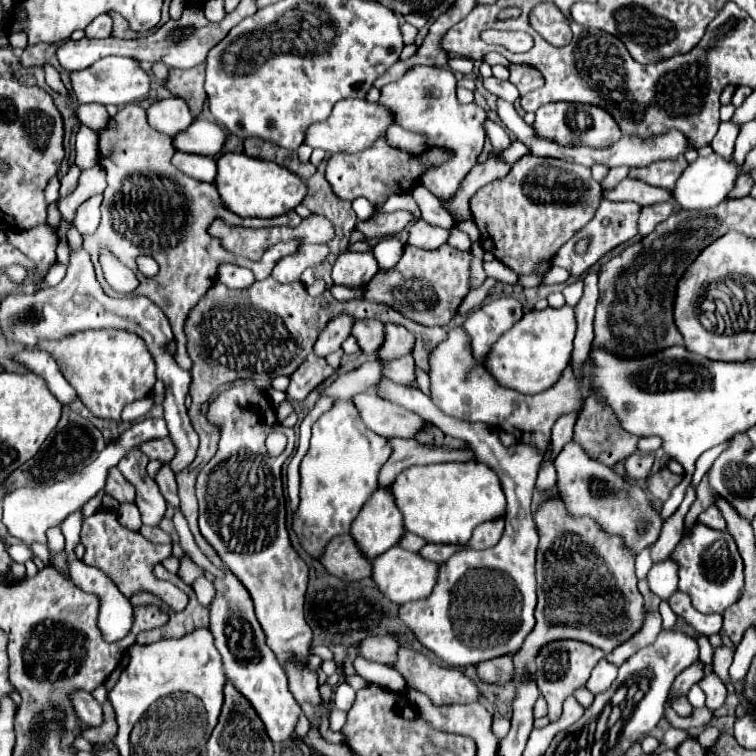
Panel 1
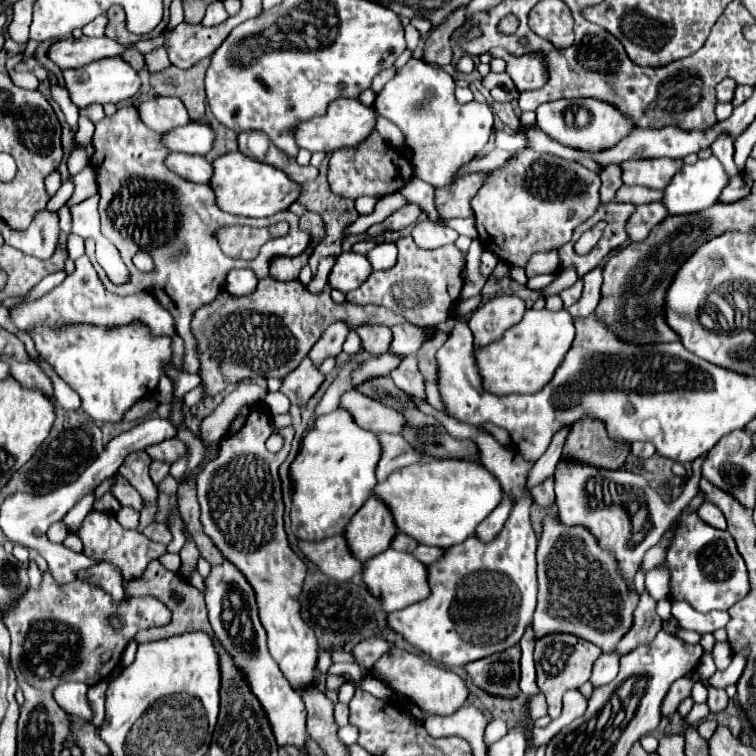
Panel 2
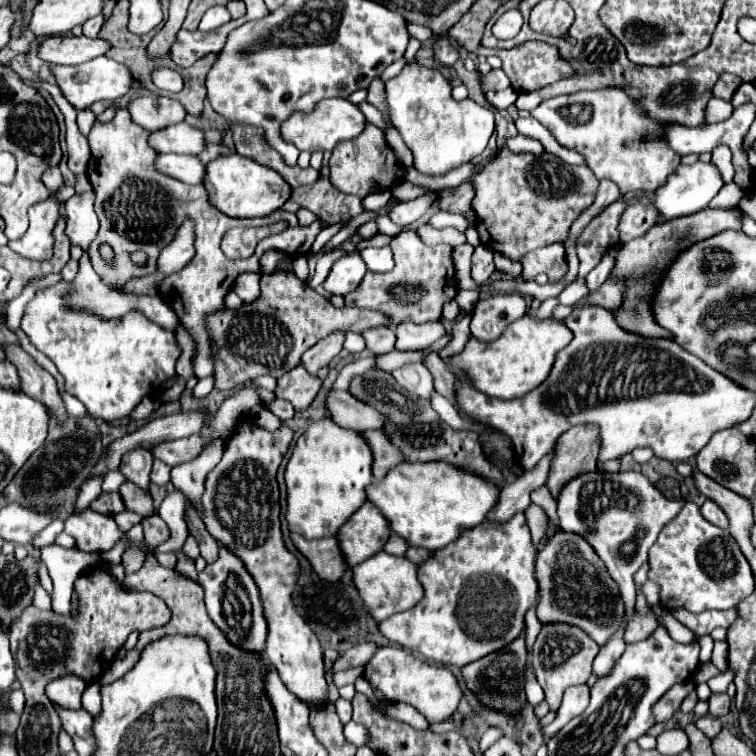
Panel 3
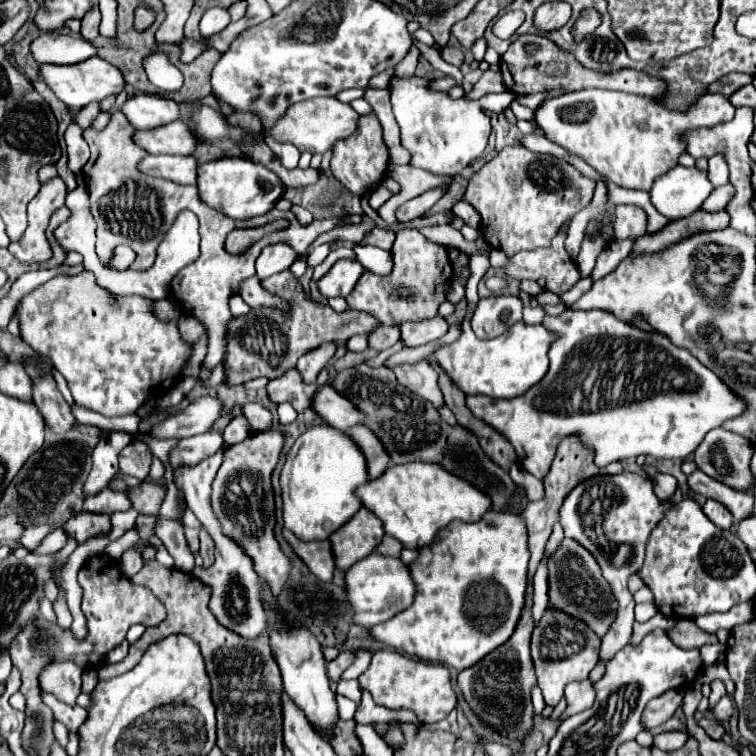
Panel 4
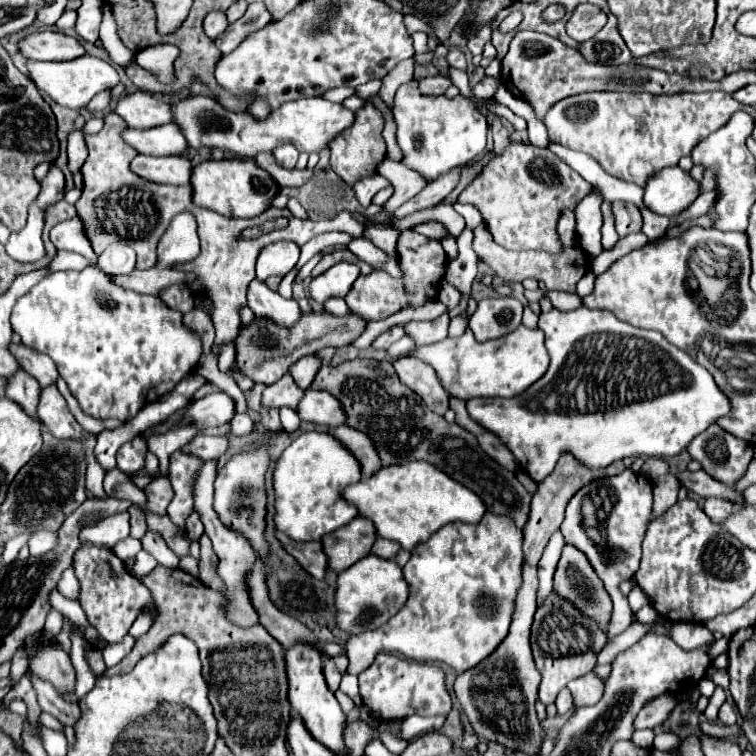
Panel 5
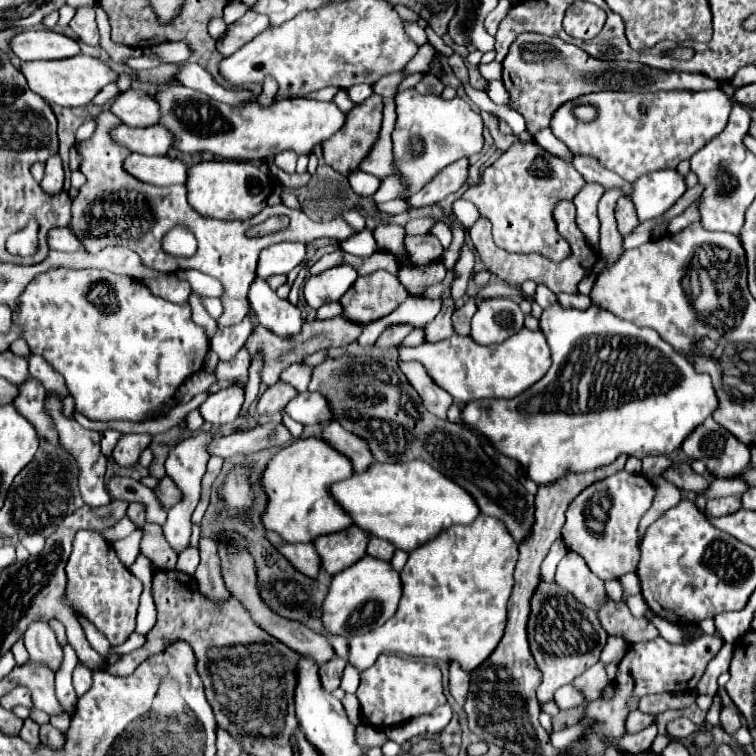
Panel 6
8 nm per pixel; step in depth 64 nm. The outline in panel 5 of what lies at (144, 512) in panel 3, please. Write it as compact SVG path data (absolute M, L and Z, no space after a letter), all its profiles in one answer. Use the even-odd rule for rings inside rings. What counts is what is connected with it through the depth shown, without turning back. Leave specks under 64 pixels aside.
M156 476L152 478L152 482L144 488L146 494L146 504L144 510L152 512L152 514L164 514L166 506L170 504L170 498L174 496L174 492L170 490L170 480L164 476Z

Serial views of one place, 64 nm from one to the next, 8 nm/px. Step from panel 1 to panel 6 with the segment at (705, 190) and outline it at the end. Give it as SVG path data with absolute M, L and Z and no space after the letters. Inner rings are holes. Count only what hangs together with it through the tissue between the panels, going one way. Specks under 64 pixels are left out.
M658 170L640 176L634 182L632 202L638 210L640 222L658 218L670 210L686 192L686 180L678 170Z

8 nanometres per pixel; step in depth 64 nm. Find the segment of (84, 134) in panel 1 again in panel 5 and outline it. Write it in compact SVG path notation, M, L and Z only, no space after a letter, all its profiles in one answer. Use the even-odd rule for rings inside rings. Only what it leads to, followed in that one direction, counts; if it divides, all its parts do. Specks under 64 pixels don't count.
M98 94L98 98L94 98L94 100L88 102L86 110L88 112L100 112L100 110L108 108L108 104L110 104L110 94Z

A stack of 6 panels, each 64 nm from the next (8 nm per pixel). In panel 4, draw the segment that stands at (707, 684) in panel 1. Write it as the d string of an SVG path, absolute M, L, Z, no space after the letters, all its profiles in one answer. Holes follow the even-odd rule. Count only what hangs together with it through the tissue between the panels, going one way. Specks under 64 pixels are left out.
M722 696L720 702L712 708L712 716L716 720L728 720L732 716L732 700L728 696Z

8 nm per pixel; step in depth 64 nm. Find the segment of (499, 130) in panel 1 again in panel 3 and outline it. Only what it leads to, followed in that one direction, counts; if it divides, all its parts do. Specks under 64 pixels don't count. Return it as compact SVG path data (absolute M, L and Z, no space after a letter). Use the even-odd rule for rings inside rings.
M518 134L518 136L514 136L514 138L508 138L508 140L504 142L504 146L510 148L512 152L536 152L536 154L544 152L544 146L542 146L538 140L528 138L528 136L524 136L524 134Z

